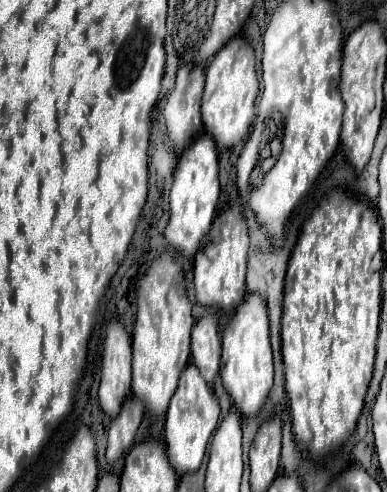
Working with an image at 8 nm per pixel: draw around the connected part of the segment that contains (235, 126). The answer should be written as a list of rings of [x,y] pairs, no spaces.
[[[236,35],[214,55],[206,67],[206,87],[202,97],[202,123],[204,129],[212,133],[220,149],[230,149],[242,143],[254,121],[254,101],[258,97],[258,75],[256,75],[256,55],[244,35]]]

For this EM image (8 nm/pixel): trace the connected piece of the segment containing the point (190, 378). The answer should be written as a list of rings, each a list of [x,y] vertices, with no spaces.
[[[188,363],[186,369],[182,371],[182,375],[180,375],[174,397],[170,399],[170,405],[168,405],[168,411],[166,411],[166,425],[164,425],[168,459],[170,459],[172,467],[178,471],[178,475],[192,473],[200,467],[206,445],[208,445],[208,439],[218,425],[218,417],[220,417],[218,397],[206,385],[206,381],[200,377],[194,363]]]

